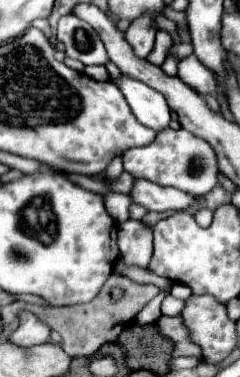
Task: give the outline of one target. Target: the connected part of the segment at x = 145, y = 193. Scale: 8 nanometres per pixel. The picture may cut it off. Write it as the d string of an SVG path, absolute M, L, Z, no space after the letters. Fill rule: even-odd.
M137 179L131 191L131 199L151 211L183 211L191 209L199 197L187 195L175 187L163 187L147 179Z

